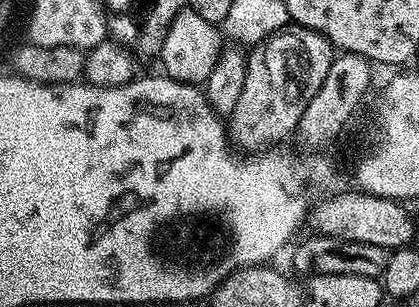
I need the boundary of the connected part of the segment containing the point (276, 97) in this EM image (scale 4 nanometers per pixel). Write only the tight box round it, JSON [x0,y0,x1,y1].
[229,23,333,154]

